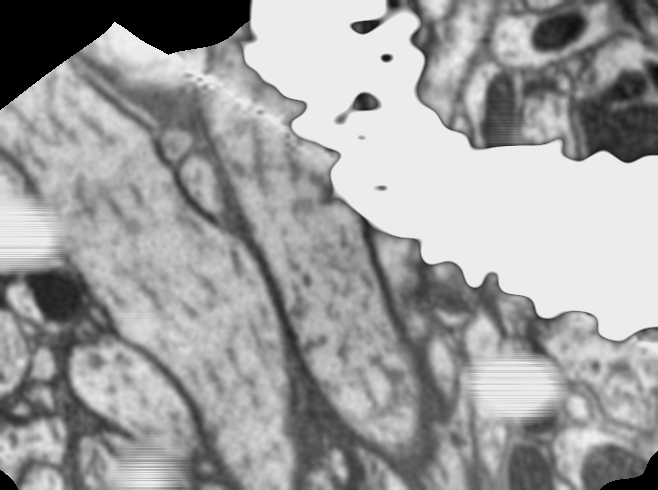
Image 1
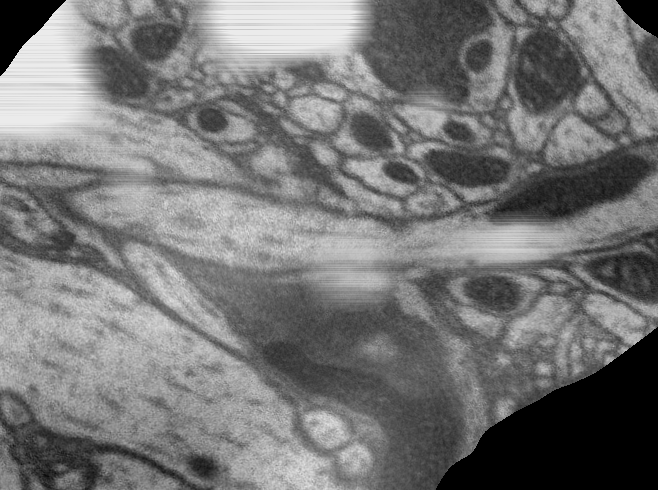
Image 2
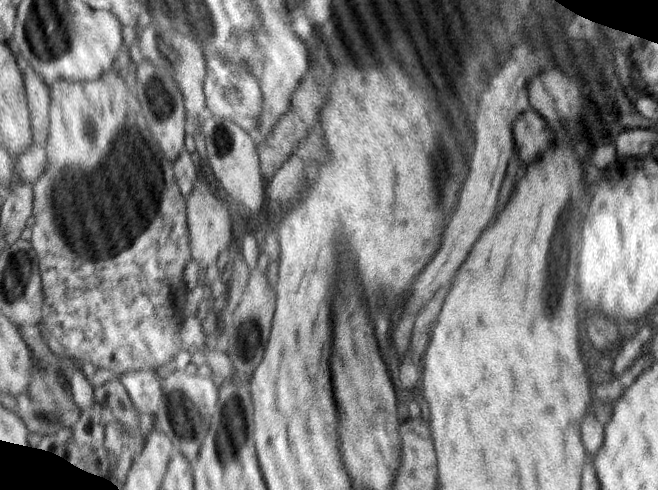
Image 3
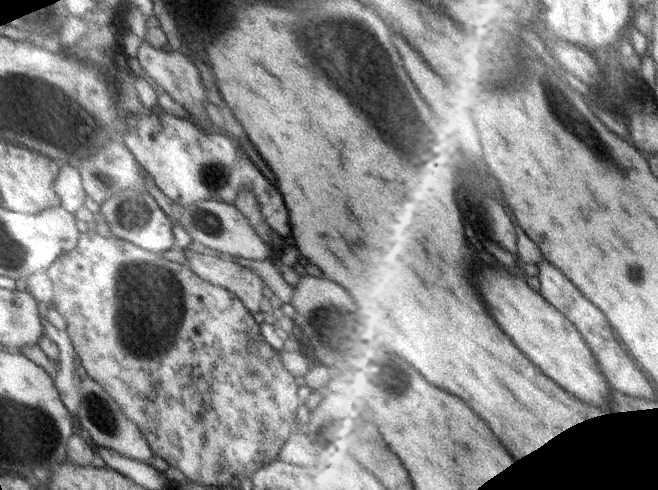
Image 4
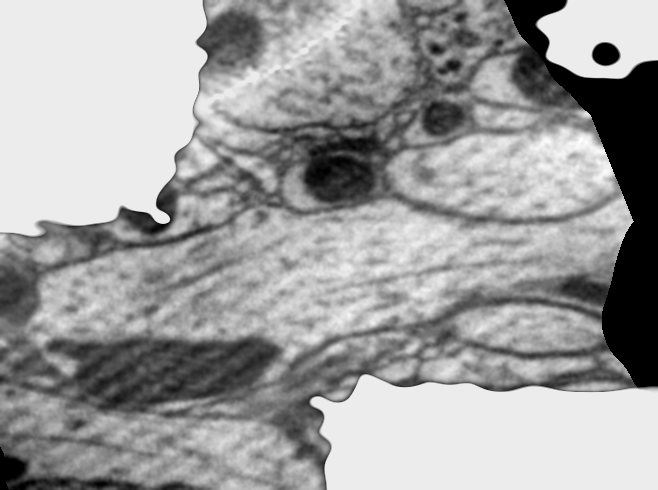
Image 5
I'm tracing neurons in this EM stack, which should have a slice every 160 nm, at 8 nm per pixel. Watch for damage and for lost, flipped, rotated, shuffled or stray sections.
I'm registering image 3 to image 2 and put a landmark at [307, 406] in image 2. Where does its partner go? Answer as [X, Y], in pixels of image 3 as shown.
[497, 160]

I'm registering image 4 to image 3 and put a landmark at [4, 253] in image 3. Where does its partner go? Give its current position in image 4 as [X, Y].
[90, 419]

